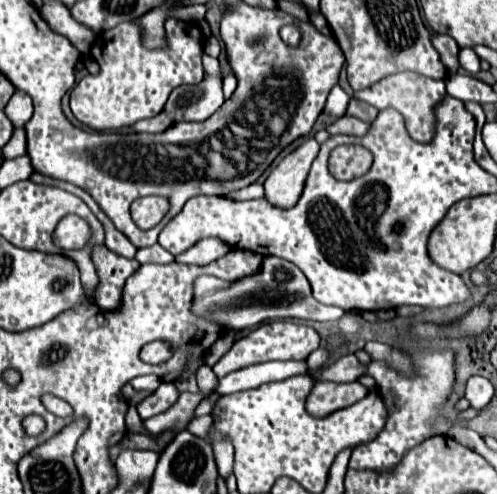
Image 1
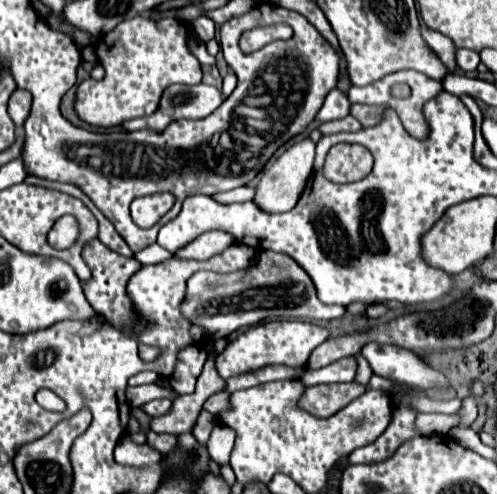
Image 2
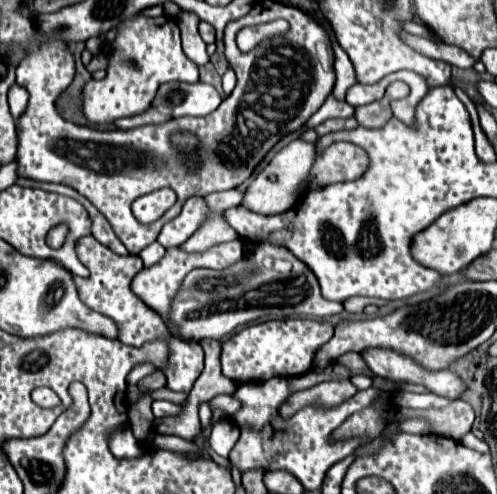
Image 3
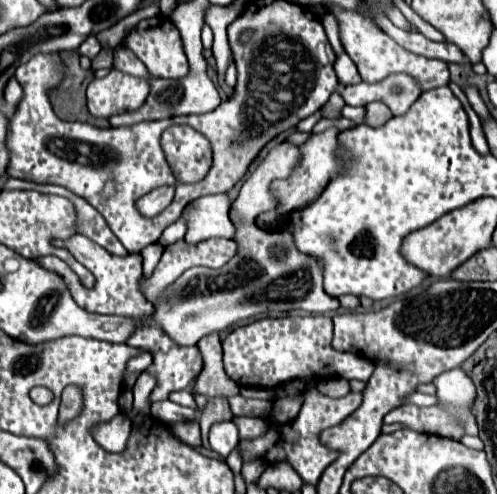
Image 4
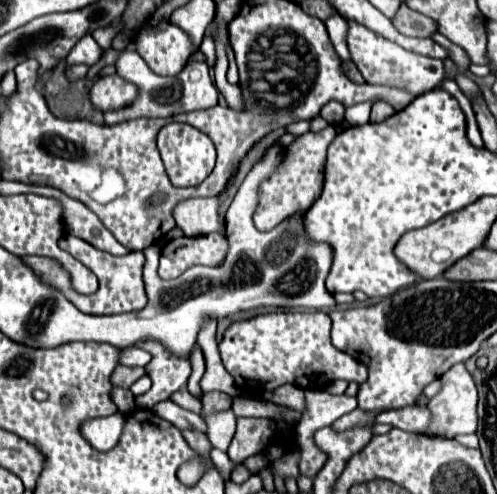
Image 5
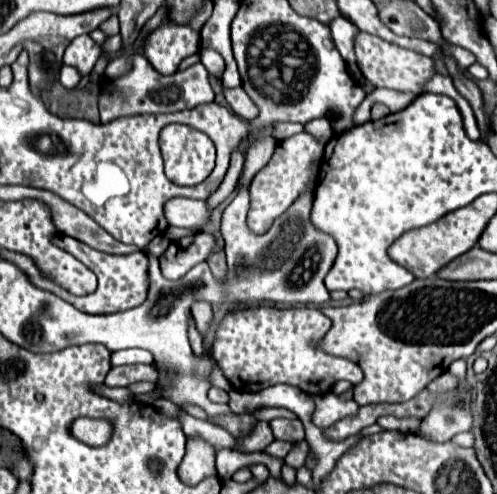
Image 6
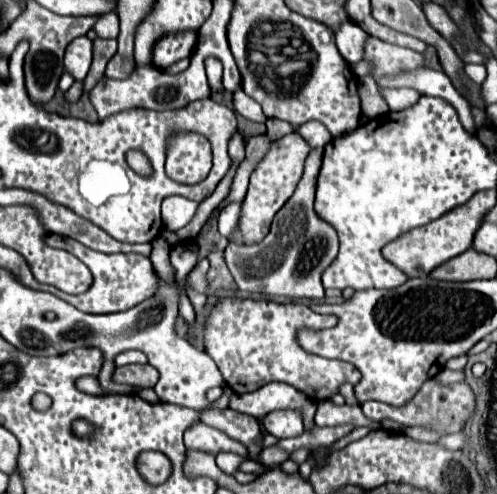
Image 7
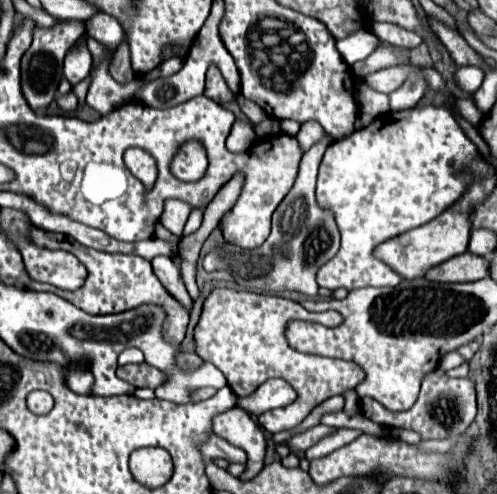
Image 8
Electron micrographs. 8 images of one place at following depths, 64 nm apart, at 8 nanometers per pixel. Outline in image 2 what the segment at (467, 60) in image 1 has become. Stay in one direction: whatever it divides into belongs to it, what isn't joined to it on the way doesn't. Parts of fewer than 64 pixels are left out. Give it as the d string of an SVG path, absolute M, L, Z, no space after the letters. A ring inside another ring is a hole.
M460 48L460 50L456 52L456 64L458 64L464 72L474 72L474 70L478 68L478 64L480 64L480 56L478 56L478 52L474 52L474 50Z

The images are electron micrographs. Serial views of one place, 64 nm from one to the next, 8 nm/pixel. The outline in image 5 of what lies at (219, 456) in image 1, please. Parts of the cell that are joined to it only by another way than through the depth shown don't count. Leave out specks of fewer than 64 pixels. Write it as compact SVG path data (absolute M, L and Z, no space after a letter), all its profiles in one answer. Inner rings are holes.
M226 410L226 412L218 412L218 414L212 414L208 418L208 440L214 448L226 452L234 434L236 434L236 416L232 410Z

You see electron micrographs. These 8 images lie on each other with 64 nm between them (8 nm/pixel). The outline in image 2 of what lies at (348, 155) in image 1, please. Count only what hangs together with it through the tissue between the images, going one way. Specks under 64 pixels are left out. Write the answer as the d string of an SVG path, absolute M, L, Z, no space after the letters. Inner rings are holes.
M338 144L330 148L324 176L332 182L356 182L372 170L372 154L358 144Z

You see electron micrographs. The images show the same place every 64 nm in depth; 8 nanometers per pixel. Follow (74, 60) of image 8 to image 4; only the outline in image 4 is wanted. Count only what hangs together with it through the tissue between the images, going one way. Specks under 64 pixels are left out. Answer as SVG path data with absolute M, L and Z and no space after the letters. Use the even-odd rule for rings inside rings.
M88 36L88 38L80 44L80 56L94 58L100 50L102 50L102 46L100 46L100 42L96 40L96 36Z

